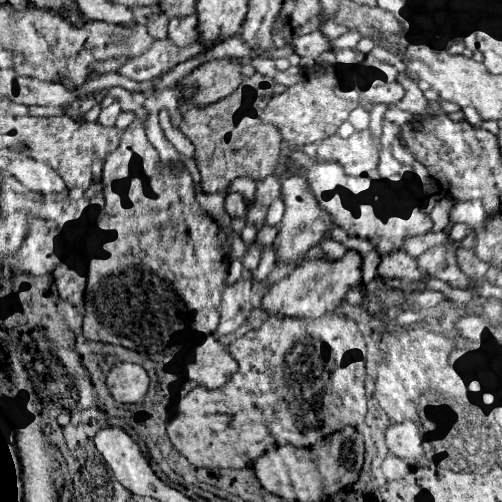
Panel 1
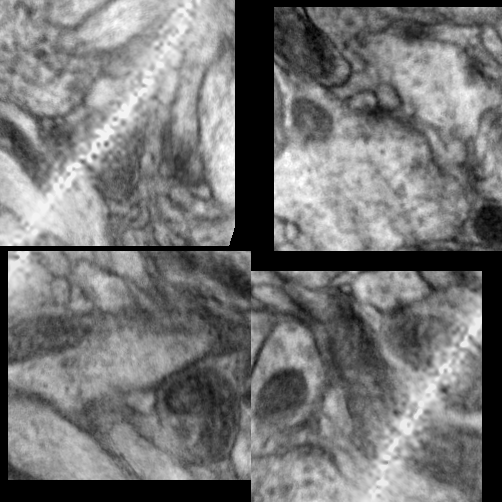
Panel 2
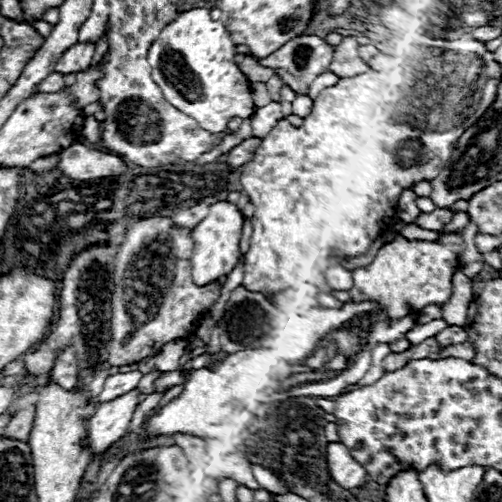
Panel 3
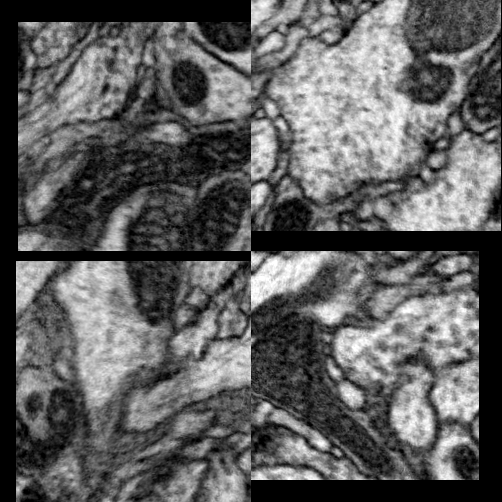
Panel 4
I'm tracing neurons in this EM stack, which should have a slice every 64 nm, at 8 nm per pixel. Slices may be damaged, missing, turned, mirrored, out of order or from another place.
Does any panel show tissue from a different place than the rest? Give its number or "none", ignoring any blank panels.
1

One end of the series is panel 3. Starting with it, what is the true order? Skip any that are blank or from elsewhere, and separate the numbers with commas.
3, 2, 4

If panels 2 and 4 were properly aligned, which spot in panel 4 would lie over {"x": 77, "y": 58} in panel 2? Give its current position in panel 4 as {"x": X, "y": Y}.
{"x": 393, "y": 389}

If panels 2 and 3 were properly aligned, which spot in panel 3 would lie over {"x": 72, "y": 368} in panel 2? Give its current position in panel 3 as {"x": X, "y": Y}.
{"x": 59, "y": 370}

